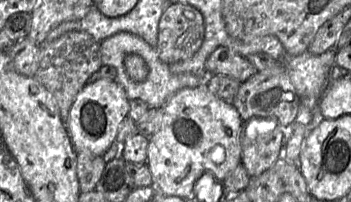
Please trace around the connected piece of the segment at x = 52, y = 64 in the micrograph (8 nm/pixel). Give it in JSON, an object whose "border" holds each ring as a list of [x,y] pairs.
{"border":[[[70,31],[51,42],[45,41],[40,47],[40,65],[35,77],[53,95],[67,129],[69,112],[77,94],[88,78],[103,66],[100,43],[87,32]]]}

